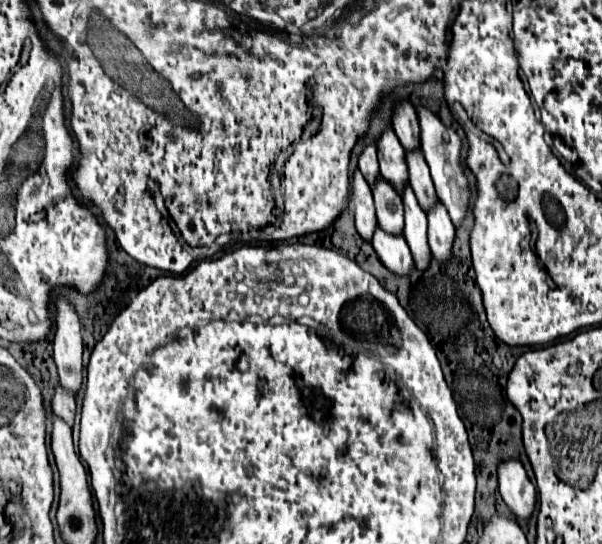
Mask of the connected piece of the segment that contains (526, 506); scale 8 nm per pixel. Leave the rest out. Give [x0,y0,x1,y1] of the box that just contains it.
[498,459,536,517]

